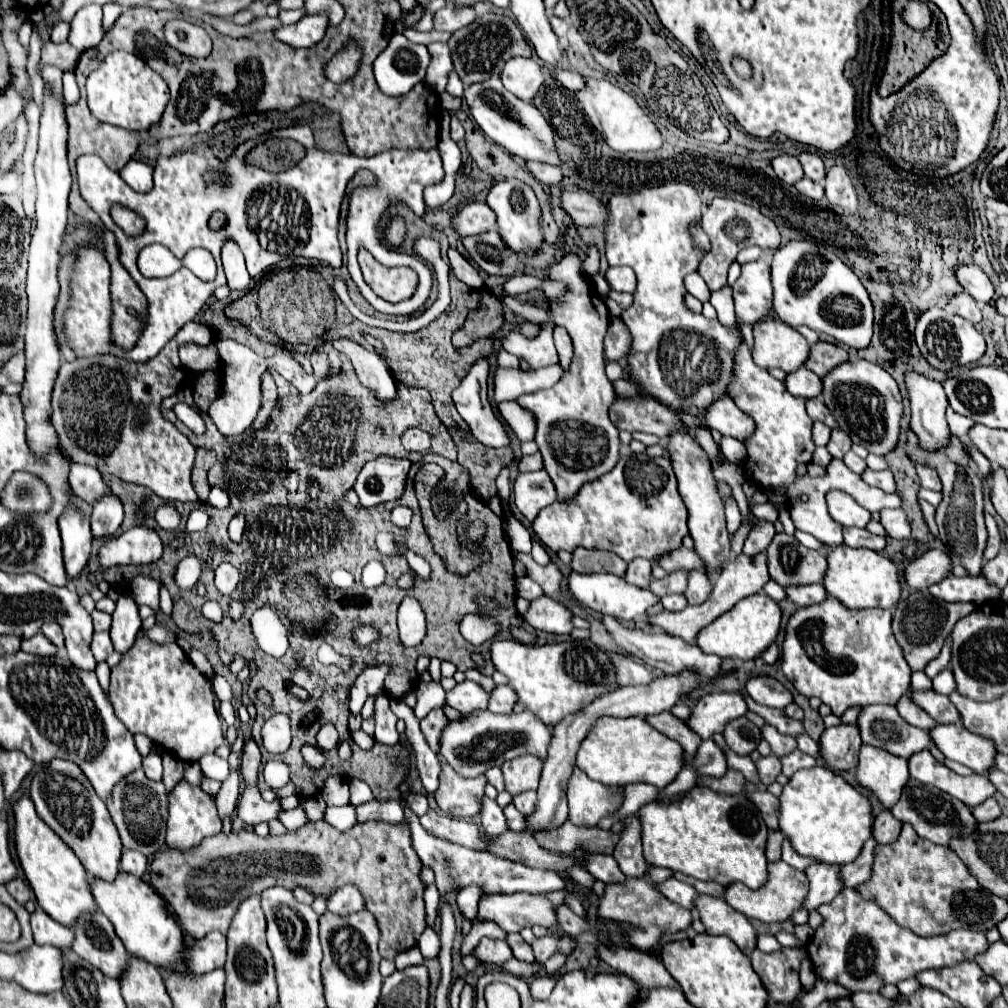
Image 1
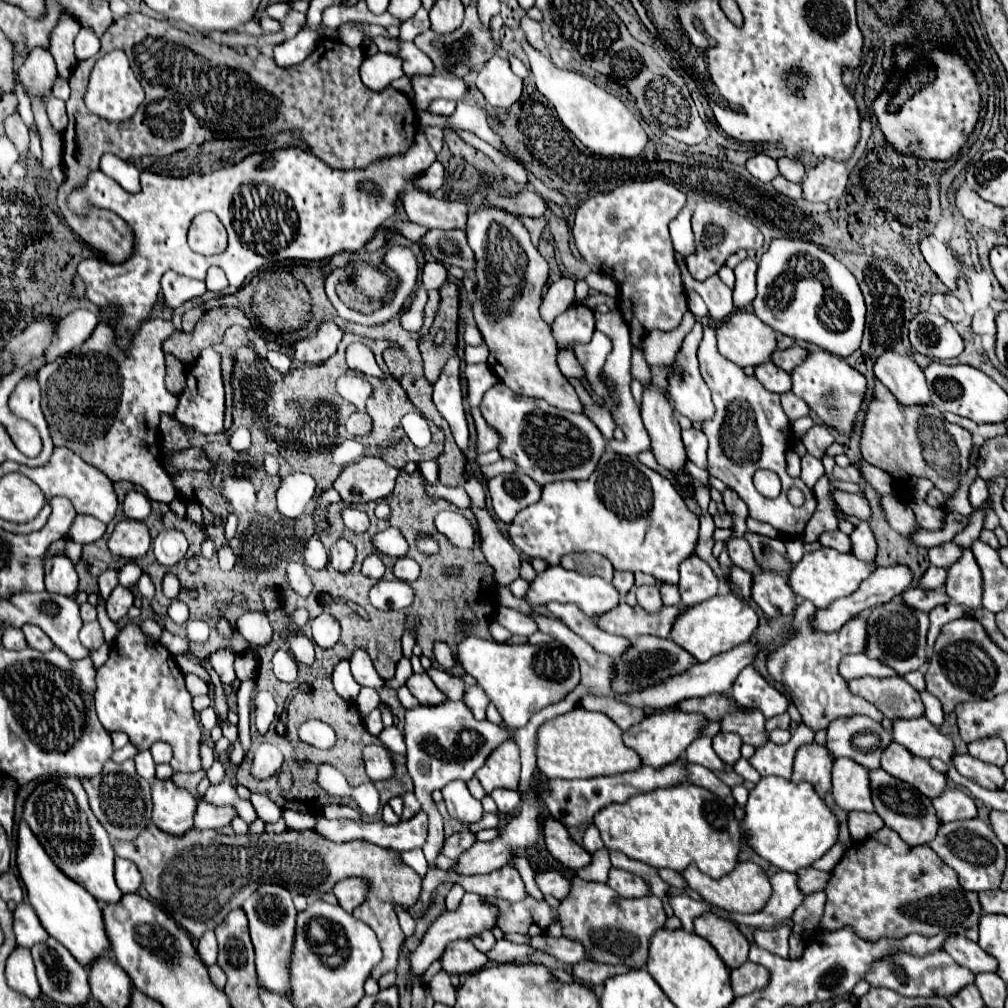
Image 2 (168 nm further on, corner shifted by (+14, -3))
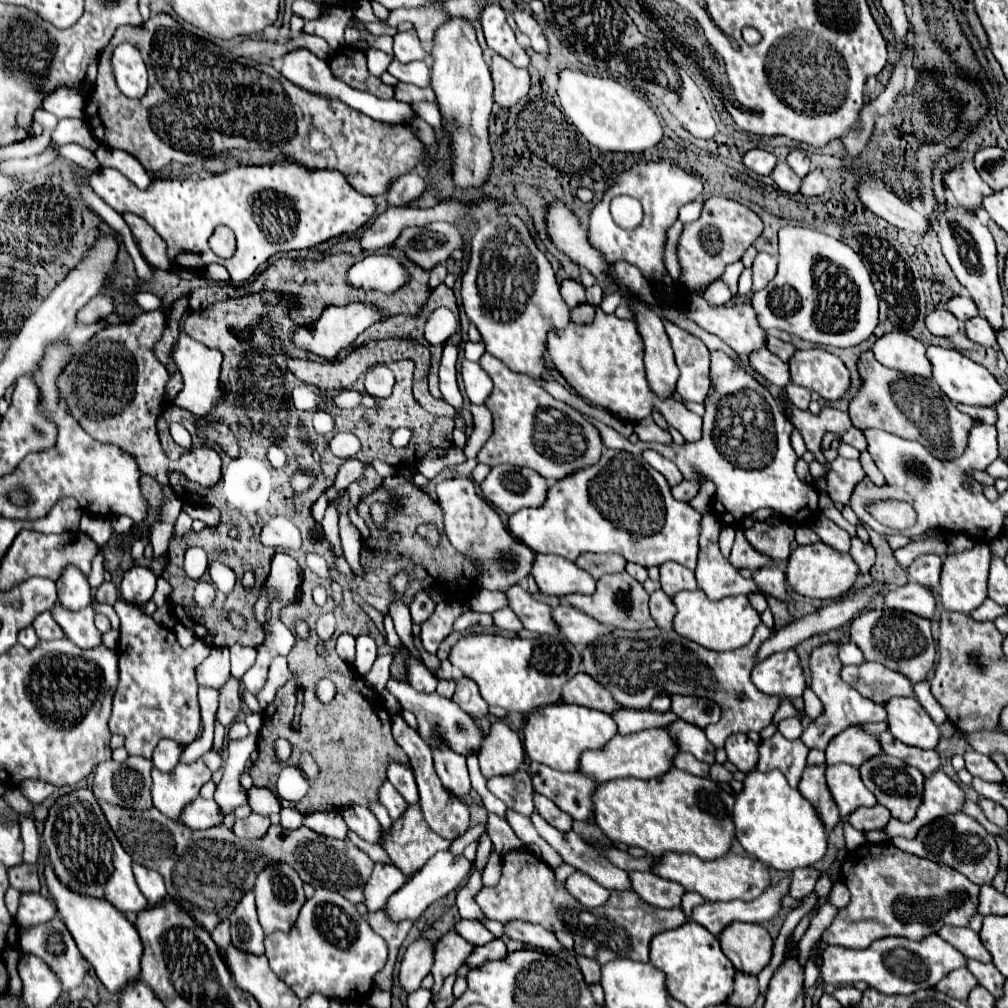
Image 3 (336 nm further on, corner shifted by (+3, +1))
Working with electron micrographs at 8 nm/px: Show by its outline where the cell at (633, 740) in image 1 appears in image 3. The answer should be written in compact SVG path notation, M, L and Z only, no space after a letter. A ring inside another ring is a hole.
M559 703L543 707L543 711L535 711L527 717L523 729L523 745L531 761L549 765L557 771L577 771L583 751L595 751L605 747L617 733L617 723L609 713L587 709L581 705Z

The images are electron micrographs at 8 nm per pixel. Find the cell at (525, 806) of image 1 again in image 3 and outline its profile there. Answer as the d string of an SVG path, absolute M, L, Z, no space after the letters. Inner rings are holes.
M519 769L515 775L503 775L503 777L489 779L487 787L509 809L521 815L531 815L535 811L535 805L533 805L535 791L531 785L531 777L525 769Z

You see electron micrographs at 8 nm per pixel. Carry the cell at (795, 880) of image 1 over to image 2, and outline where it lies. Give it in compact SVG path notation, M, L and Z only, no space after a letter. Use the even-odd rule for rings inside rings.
M744 861L744 863L738 863L730 875L724 875L724 879L712 879L710 875L704 875L700 873L698 867L686 867L682 873L682 879L686 879L688 887L694 889L704 901L724 909L724 911L730 911L730 913L754 913L754 911L760 911L764 907L764 903L768 901L768 897L772 895L772 887L770 887L770 879L766 875L766 871L752 863L752 861Z

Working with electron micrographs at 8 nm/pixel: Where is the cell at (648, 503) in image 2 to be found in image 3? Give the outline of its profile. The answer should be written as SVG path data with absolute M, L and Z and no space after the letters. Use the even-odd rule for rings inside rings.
M607 449L597 465L571 473L561 481L553 481L547 493L547 501L539 509L523 509L509 517L509 531L535 553L555 553L567 561L575 561L581 553L619 553L627 561L639 563L645 569L675 561L687 569L695 569L699 551L703 515L685 501L677 501L671 495L667 479L655 471L643 457L635 457L627 451Z

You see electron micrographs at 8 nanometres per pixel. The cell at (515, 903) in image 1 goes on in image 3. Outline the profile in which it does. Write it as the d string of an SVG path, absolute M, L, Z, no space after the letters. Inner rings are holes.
M417 939L407 947L399 973L401 987L407 993L419 989L423 977L431 973L433 957L435 957L435 941L431 939Z

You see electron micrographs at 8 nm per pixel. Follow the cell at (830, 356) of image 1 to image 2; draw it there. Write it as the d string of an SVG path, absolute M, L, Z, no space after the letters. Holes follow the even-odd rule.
M790 347L790 349L784 349L784 351L780 351L780 349L776 349L774 353L772 353L772 363L774 365L778 365L780 369L784 369L784 371L792 371L796 365L800 365L800 361L804 361L804 357L806 357L806 349L802 349L802 347Z

